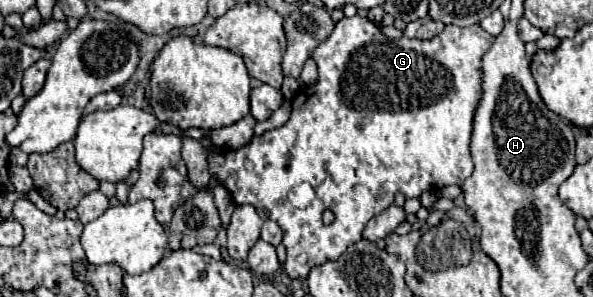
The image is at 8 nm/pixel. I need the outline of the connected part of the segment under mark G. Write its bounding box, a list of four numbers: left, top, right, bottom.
[207,16,495,278]

